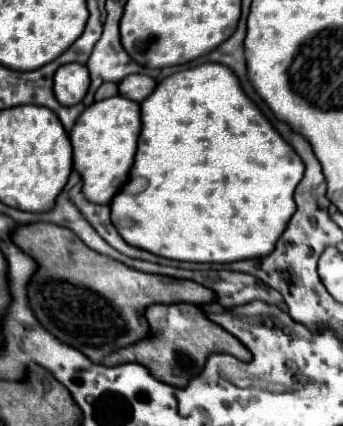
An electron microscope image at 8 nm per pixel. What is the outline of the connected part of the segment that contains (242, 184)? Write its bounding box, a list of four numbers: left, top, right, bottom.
[110,63,304,263]

